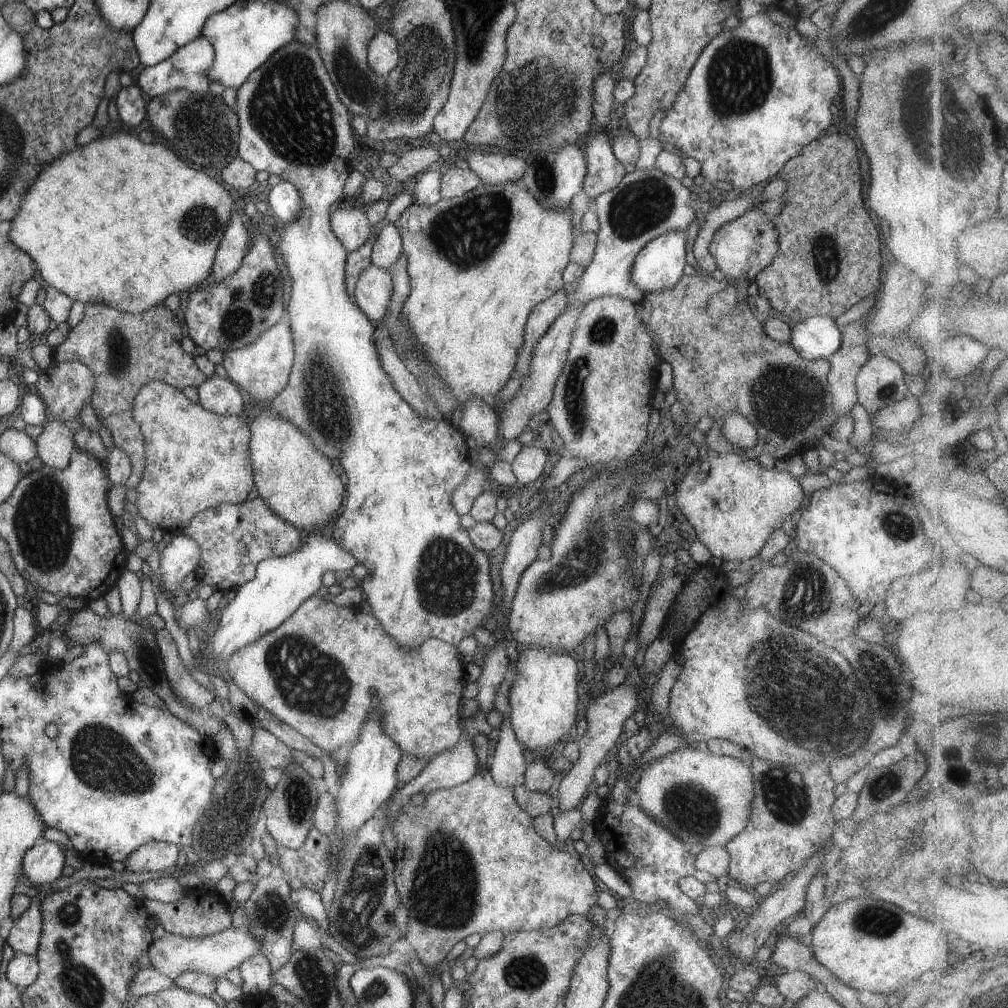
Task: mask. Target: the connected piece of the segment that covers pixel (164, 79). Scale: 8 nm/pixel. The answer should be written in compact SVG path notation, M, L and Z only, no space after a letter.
M199 36L180 46L165 60L150 67L143 67L137 78L137 84L140 90L150 98L175 89L187 89L191 92L204 93L208 90L207 85L209 82L206 72L213 62L214 48L212 44L207 38Z

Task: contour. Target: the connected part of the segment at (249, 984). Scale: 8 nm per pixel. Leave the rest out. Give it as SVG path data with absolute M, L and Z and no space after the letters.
M260 952L247 957L237 969L242 978L240 987L244 996L265 994L272 986L269 961Z

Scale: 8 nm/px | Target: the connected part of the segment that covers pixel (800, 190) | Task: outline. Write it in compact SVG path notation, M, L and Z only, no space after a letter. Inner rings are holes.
M846 134L819 135L803 146L797 156L790 158L777 176L786 182L788 194L780 213L773 217L777 232L776 253L754 276L758 295L768 300L773 312L779 312L796 323L813 315L835 320L864 296L880 290L883 280L879 271L881 250L877 230L861 202L857 148ZM845 226L849 226L849 234L843 234Z

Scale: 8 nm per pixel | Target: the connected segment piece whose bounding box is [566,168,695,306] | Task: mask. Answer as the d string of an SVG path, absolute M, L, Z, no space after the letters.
M635 169L634 172L625 173L616 187L601 193L592 204L595 216L597 216L599 230L596 232L596 245L591 262L584 268L583 274L575 284L568 286L569 294L567 302L579 301L582 306L593 298L601 295L615 295L635 304L643 293L631 282L630 268L634 256L656 236L663 233L691 232L695 223L695 211L688 205L692 198L688 188L683 187L678 180L663 174L657 169Z

